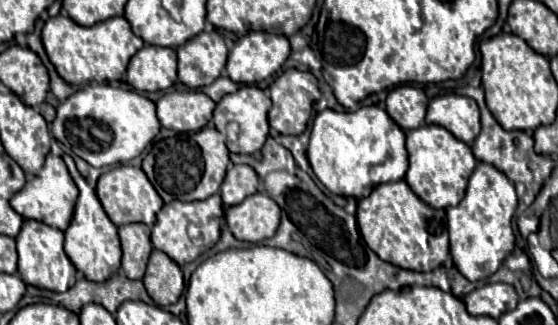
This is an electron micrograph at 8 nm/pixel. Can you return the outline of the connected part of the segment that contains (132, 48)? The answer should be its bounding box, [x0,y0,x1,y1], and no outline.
[42,16,144,84]

